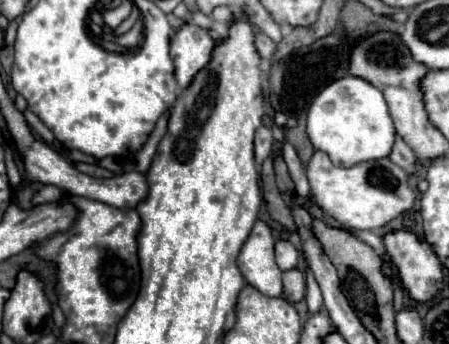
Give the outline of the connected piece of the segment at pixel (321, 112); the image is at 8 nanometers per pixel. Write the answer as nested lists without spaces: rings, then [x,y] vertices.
[[[347,76],[331,82],[307,112],[307,136],[315,150],[325,152],[335,166],[355,166],[367,160],[387,158],[395,140],[395,126],[383,94],[369,82]]]

